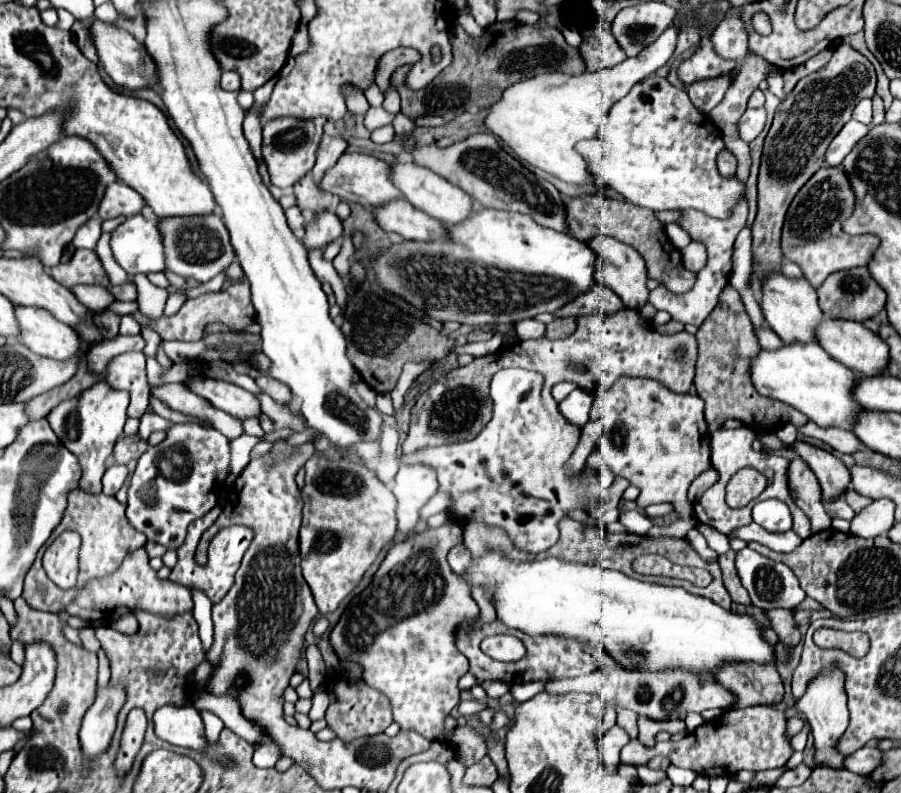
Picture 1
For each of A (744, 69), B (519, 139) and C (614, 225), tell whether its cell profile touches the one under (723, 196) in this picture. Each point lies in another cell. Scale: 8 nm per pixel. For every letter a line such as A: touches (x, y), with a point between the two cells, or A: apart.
A: touches (717, 129)
B: touches (602, 126)
C: touches (639, 205)

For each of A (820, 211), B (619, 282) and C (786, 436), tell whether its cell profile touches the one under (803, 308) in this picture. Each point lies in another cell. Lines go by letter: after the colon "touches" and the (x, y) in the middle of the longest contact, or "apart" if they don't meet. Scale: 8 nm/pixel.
A: touches (810, 283)
B: apart
C: apart

